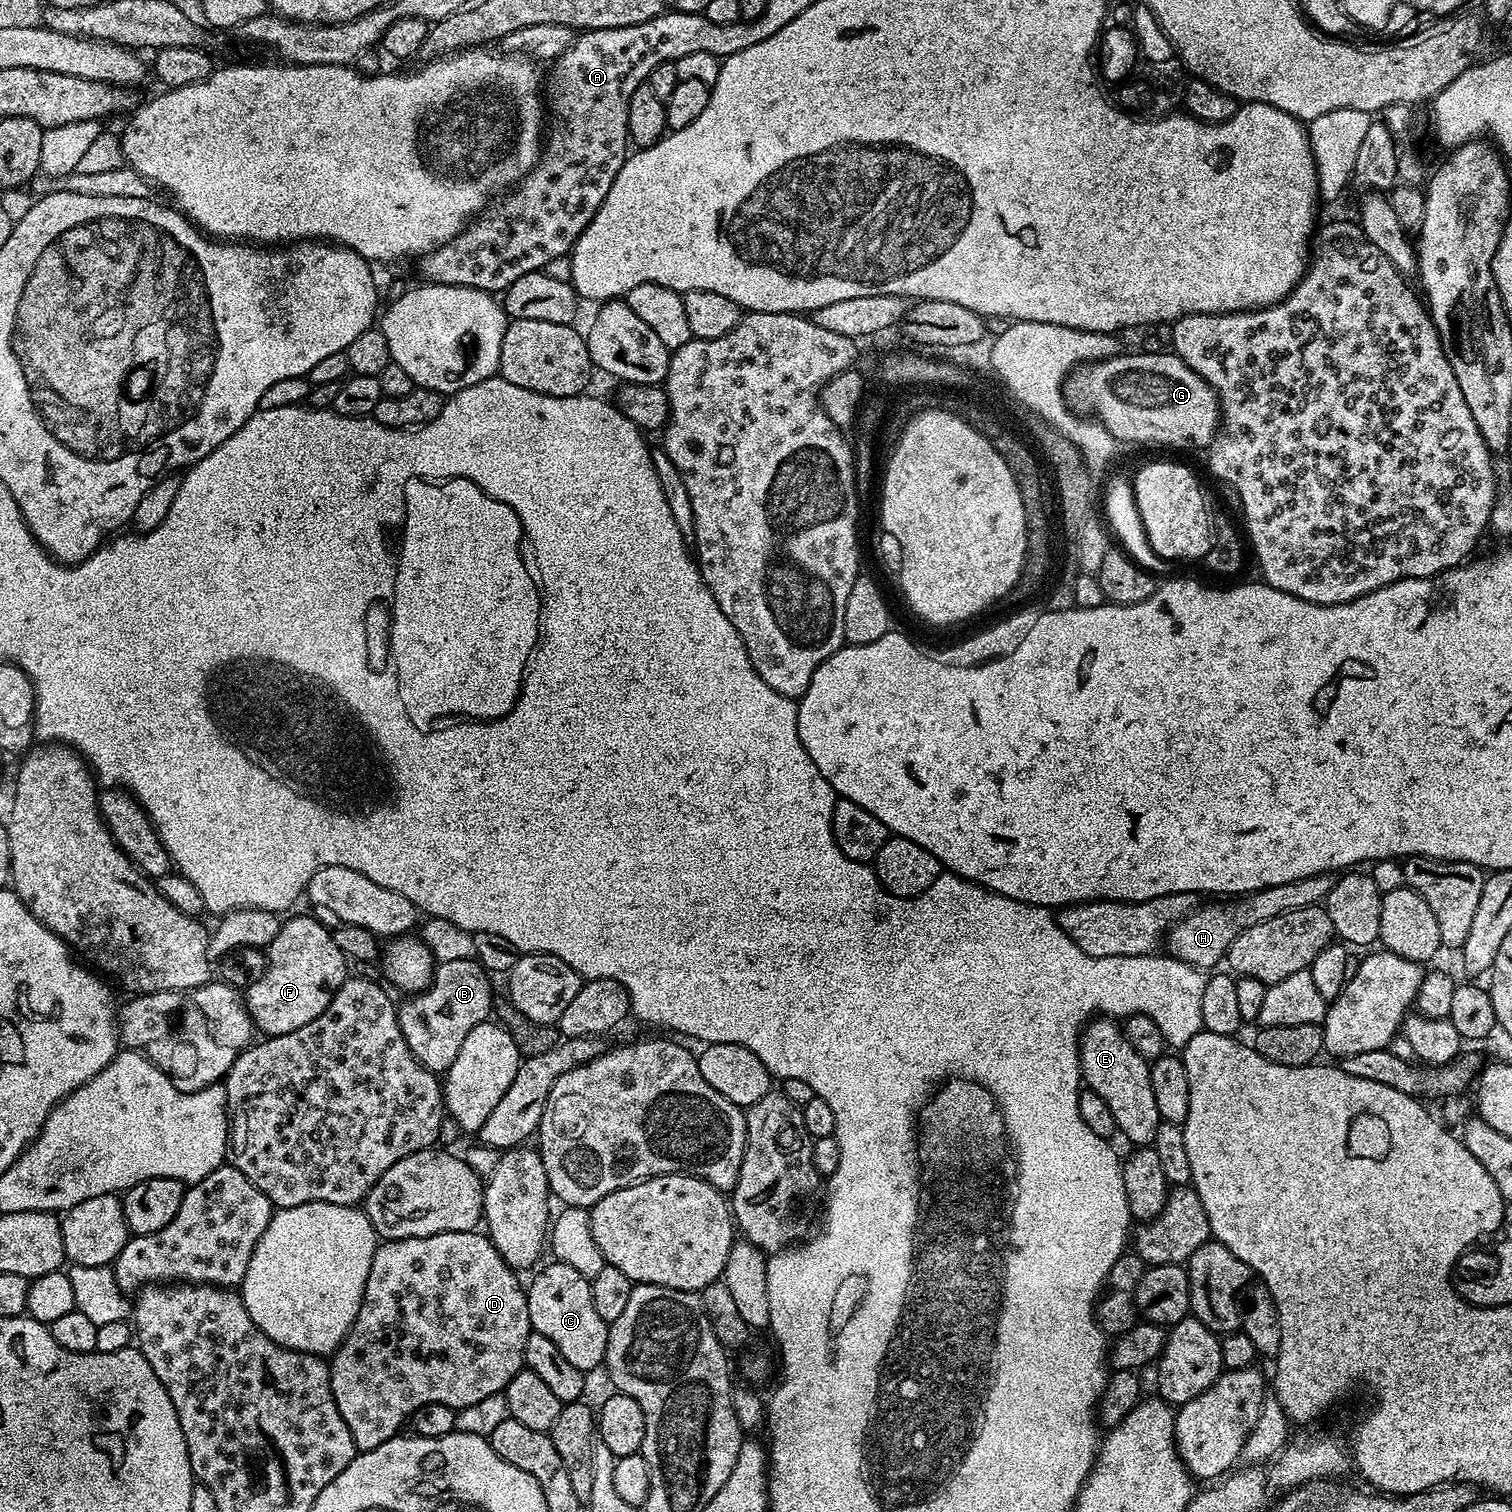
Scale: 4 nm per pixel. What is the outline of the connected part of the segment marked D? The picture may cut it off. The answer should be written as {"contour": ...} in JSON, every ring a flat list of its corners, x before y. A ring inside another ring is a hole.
{"contour":[[480,1230,439,1232,405,1240,384,1240,377,1247,374,1262,370,1262,370,1278,366,1278,362,1306,350,1326,348,1336,340,1343,330,1360,334,1402,338,1406,338,1414,342,1414,342,1422,350,1426,350,1434,360,1452,374,1450,382,1446,382,1442,392,1439,403,1429,400,1428,403,1424,405,1427,411,1421,414,1410,418,1410,418,1406,426,1406,430,1402,442,1402,446,1406,459,1410,466,1406,474,1406,474,1402,482,1402,482,1398,499,1396,503,1393,505,1386,514,1378,514,1374,518,1374,525,1367,526,1338,533,1332,528,1309,528,1294,525,1285,523,1283,520,1285,520,1280,516,1276,519,1275,498,1254,492,1241]]}

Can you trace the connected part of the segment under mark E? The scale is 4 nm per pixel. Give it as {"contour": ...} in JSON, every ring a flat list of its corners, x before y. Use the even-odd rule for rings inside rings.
{"contour":[[1093,1018,1084,1025,1080,1033,1080,1074,1087,1091,1099,1094,1110,1106,1110,1114,1114,1114,1116,1131,1132,1143,1132,1146,1151,1146,1154,1134,1162,1123,1158,1114,1158,1105,1154,1103,1154,1089,1150,1087,1150,1064,1130,1046,1124,1037,1121,1025,1112,1018]]}

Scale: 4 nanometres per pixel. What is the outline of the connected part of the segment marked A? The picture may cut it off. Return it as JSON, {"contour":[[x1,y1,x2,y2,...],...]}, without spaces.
{"contour":[[665,10,658,18,654,18,650,22,642,22,642,26,622,26,618,30,587,30,581,31,579,35,573,39,571,46,565,50,560,56,557,56,552,68,552,81,546,84,546,104,556,115,556,120,560,125,551,132,547,137,546,143,542,148,542,155,535,166,528,171,527,176,515,185,507,194,499,197,495,202,488,205,479,216,475,217,469,223,463,232,457,234,449,244,443,244,441,248,435,248,433,252,426,252,419,257,420,264,420,280,429,284,445,284,446,286,462,286,463,288,477,288,483,292,491,292,500,294,507,290,514,282,518,282,518,278,522,278,531,272,538,272,544,269,547,264,554,262,554,258,562,258,571,253,572,248,578,242,578,238,582,234,582,230,586,230,586,226,594,218,594,214,598,214,598,206,602,206,602,202,606,202,606,194,610,194,610,186,614,186,614,178,618,178,618,170,622,170,624,161,630,155,630,137,628,134,628,111,630,110,630,98,634,94,634,90,638,90,638,86,646,83,648,75,654,70,654,66,675,62,678,58,686,58,686,54,706,54,709,51,715,51,715,46,726,46,730,42,731,25,715,24,699,12,677,12,675,10]]}

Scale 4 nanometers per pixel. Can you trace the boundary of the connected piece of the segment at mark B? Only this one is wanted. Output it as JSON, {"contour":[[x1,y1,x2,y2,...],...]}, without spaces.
{"contour":[[475,958,460,961,442,961,435,965,432,982,424,989,407,997,408,1000,398,1008,402,1038,406,1038,406,1046,410,1046,410,1054,420,1065,430,1072,447,1073,448,1067,458,1058,458,1050,462,1050,462,1042,466,1042,466,1034,474,1030,474,1026,485,1023,494,1012,494,995,489,973,485,972,479,960]]}

